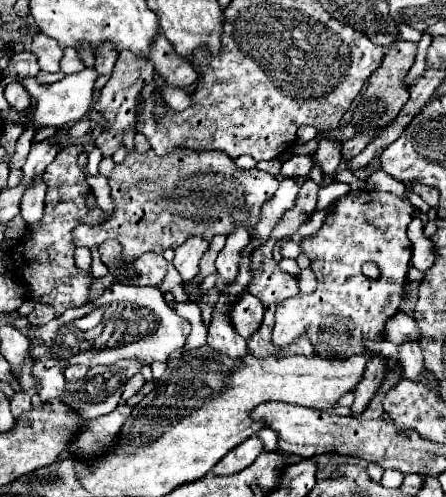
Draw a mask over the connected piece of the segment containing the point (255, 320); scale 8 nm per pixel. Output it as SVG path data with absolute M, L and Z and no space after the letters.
M243 293L243 297L239 297L235 305L231 305L231 323L235 325L235 331L241 337L245 339L251 337L251 333L259 329L261 321L263 321L263 305L251 293Z

